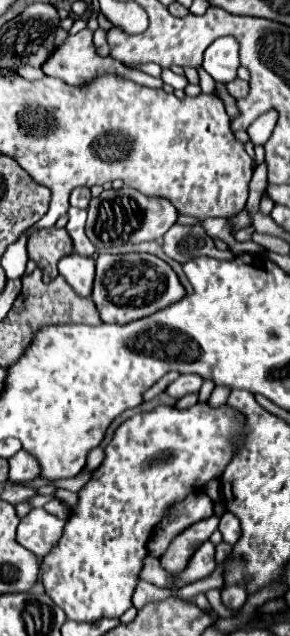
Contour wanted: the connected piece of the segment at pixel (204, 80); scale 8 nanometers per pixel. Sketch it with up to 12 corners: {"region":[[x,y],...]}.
{"region":[[198,69],[199,85],[203,93],[214,95],[214,79]]}

